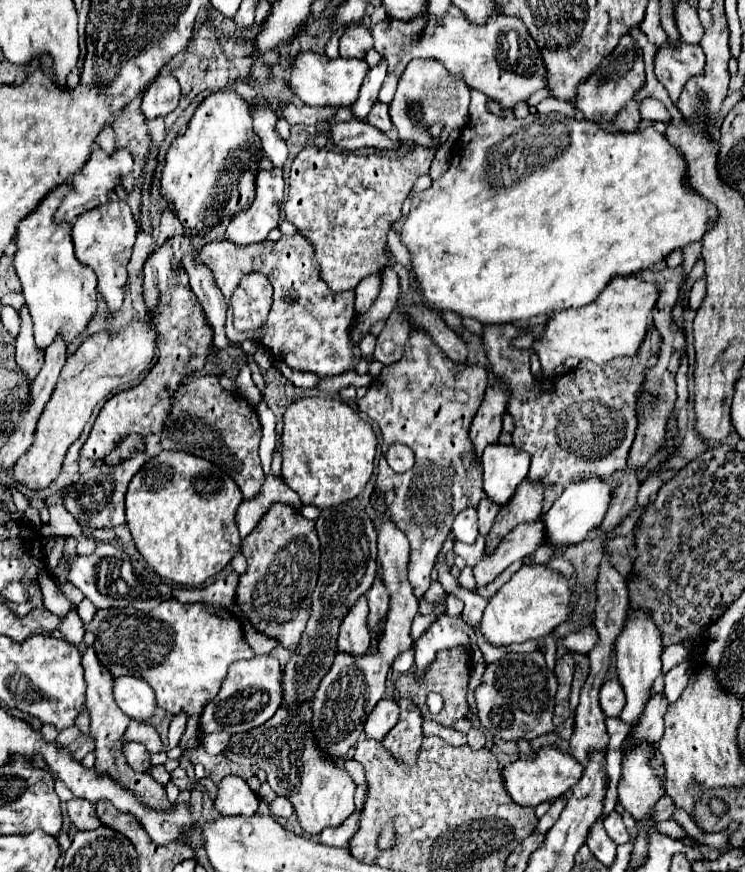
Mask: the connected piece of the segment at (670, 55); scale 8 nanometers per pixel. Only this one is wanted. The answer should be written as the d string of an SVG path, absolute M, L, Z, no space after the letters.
M678 41L676 47L662 45L654 59L656 79L666 87L670 99L676 103L684 83L690 77L702 75L704 71L704 51L700 45L688 45Z

